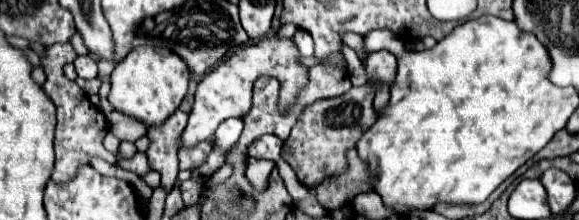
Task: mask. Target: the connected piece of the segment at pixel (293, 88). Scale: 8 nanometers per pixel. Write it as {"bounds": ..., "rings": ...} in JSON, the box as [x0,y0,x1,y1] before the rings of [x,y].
{"bounds":[178,36,308,148],"rings":[[[276,36],[262,38],[258,44],[250,44],[246,48],[236,50],[228,60],[224,60],[220,66],[216,66],[198,84],[190,120],[188,120],[186,130],[180,134],[178,148],[196,146],[200,142],[206,142],[214,136],[214,132],[222,120],[226,120],[230,116],[248,114],[248,110],[252,106],[252,86],[260,76],[272,76],[272,78],[280,80],[280,84],[282,84],[280,110],[286,112],[286,108],[296,102],[300,88],[308,82],[308,76],[306,76],[308,68],[298,64],[298,56],[300,54],[292,40],[278,40]]]}

